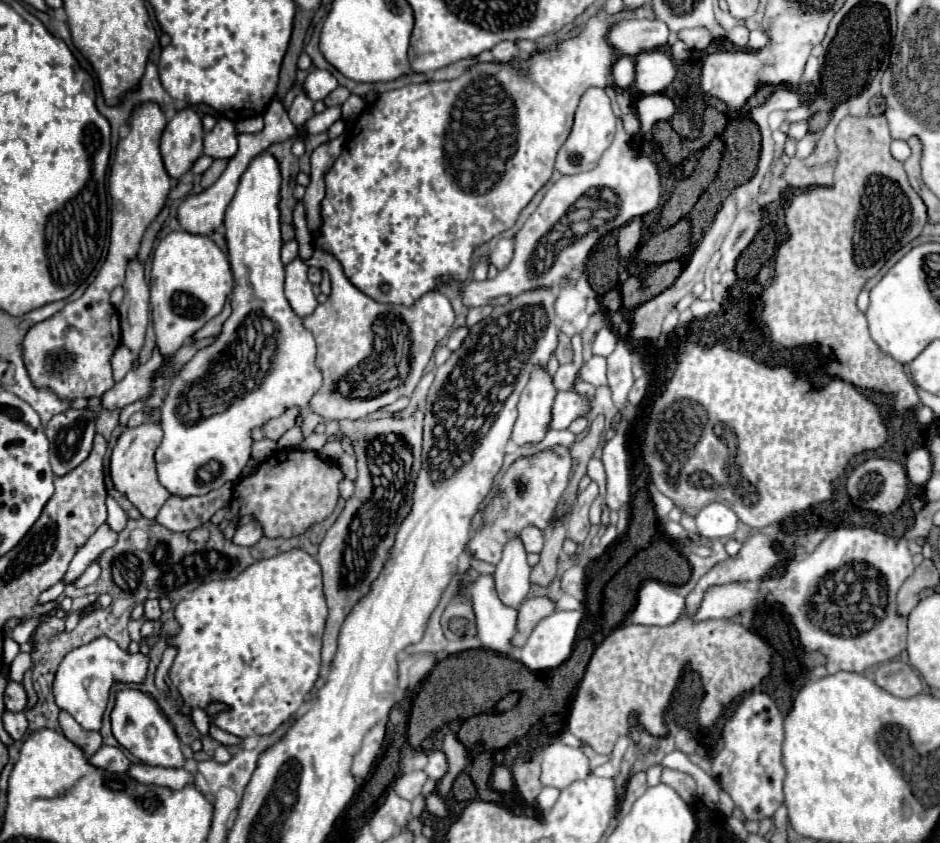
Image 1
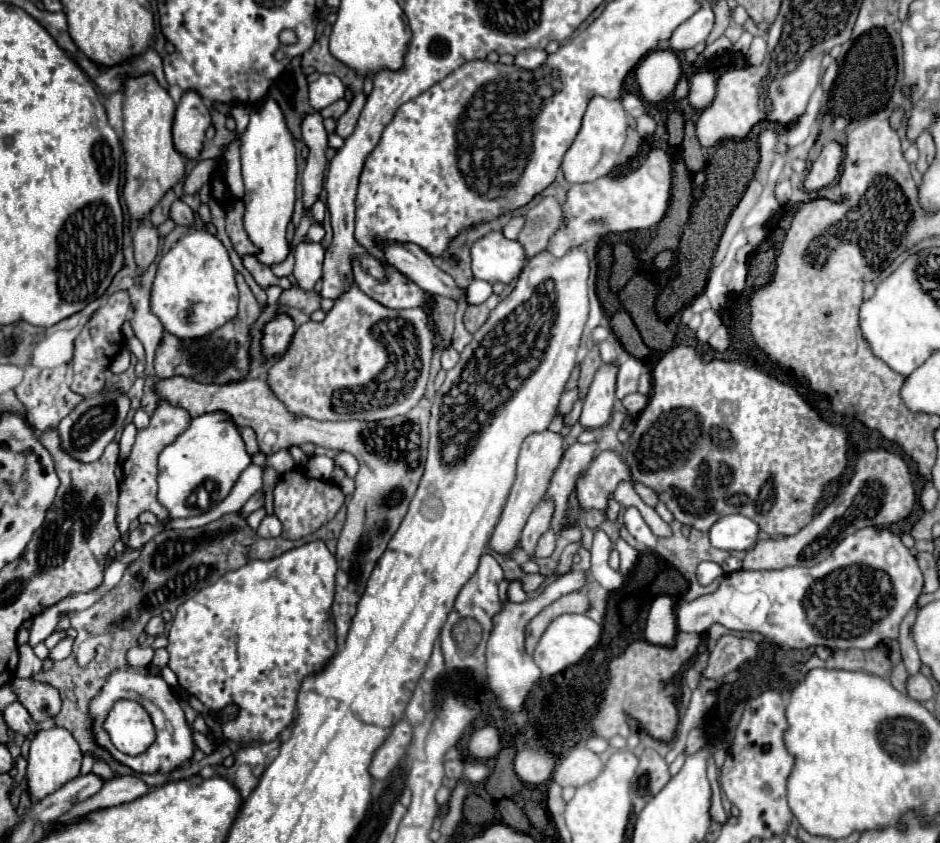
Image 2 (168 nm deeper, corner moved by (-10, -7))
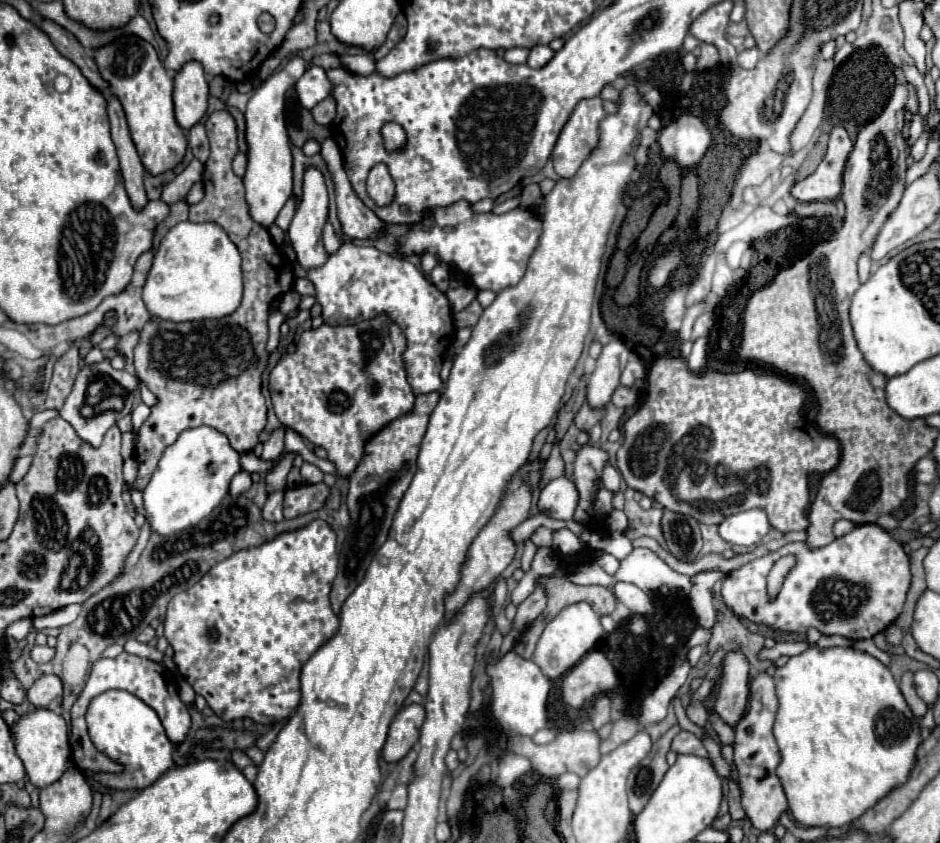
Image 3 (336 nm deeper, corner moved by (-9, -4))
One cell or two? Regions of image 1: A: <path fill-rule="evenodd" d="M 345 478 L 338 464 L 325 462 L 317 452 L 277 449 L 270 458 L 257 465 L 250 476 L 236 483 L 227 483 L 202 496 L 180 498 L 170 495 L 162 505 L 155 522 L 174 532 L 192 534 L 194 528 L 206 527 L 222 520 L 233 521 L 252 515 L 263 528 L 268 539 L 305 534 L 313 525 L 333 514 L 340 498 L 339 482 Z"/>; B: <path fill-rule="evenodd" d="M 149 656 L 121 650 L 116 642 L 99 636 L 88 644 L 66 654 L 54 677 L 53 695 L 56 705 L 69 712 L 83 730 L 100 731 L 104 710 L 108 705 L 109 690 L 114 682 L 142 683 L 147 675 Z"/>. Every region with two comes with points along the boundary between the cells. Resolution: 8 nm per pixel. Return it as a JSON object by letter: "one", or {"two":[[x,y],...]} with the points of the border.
{"A":{"two":[[234,484],[230,501],[210,519],[211,522]]},"B":"one"}

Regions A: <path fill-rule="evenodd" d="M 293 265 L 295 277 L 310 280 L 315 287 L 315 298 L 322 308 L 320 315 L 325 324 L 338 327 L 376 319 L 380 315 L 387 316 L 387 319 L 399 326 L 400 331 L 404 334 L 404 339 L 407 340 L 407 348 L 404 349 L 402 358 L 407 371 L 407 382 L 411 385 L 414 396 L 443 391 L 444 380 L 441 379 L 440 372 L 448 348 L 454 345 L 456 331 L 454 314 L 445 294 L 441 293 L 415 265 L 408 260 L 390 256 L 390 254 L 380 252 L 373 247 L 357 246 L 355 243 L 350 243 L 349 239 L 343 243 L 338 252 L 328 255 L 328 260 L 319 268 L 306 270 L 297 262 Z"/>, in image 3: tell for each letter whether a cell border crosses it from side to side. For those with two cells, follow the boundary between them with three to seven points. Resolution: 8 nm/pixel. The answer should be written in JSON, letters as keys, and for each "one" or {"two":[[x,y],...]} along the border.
{"A":"one"}

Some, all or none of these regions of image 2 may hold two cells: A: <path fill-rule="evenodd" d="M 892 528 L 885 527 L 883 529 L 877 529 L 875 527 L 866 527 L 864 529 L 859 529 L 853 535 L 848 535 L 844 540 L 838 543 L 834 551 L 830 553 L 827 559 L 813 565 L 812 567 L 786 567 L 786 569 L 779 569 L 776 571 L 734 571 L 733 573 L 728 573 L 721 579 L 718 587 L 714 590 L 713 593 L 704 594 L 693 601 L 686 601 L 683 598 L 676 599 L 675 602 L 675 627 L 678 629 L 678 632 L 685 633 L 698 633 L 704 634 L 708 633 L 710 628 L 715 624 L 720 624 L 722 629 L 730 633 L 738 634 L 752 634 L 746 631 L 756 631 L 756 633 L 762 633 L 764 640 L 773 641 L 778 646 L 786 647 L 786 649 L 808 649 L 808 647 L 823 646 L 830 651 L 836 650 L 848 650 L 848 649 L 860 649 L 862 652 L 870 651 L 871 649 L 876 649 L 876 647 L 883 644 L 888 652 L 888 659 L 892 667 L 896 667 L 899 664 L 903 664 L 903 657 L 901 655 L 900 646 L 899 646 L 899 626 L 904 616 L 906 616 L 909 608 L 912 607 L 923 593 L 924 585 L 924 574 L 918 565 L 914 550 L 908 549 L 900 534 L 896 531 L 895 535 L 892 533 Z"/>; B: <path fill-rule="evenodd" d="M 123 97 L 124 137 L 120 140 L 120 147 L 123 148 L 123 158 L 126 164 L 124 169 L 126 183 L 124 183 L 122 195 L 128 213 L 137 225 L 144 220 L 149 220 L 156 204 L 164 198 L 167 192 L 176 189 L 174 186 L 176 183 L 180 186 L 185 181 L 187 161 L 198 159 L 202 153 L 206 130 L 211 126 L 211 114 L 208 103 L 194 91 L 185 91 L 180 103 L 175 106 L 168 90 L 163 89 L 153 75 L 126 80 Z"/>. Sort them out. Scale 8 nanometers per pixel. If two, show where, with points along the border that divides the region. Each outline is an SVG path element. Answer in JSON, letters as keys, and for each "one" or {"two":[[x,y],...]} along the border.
{"A":"one","B":{"two":[[176,106],[172,120],[172,143],[187,160]]}}

